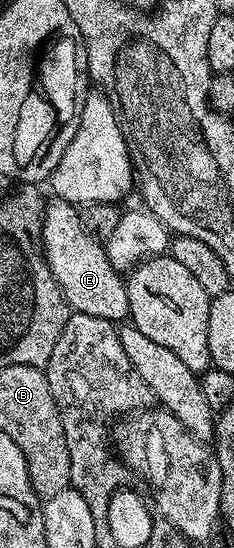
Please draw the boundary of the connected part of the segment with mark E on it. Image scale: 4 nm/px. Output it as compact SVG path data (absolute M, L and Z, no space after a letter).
M54 196L47 201L42 225L42 250L71 311L102 317L115 324L129 319L126 283L108 260L105 245L82 227L79 207L71 199Z

